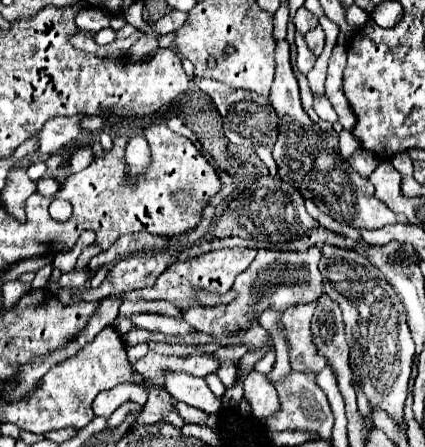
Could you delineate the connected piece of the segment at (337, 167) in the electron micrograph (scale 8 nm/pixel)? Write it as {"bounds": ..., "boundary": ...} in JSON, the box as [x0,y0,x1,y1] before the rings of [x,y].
{"bounds":[269,40,409,230],"boundary":[[[287,40],[277,42],[275,62],[277,62],[277,72],[269,100],[273,102],[273,108],[277,110],[279,116],[279,140],[273,146],[273,158],[279,166],[279,176],[287,184],[297,188],[305,200],[307,198],[313,200],[321,212],[329,214],[333,220],[347,224],[355,230],[359,228],[377,230],[389,224],[409,224],[405,216],[393,214],[381,200],[373,196],[373,184],[367,178],[355,174],[353,168],[347,164],[347,160],[339,154],[337,138],[333,138],[329,132],[323,132],[305,114],[299,100],[299,84],[289,62]]]}

